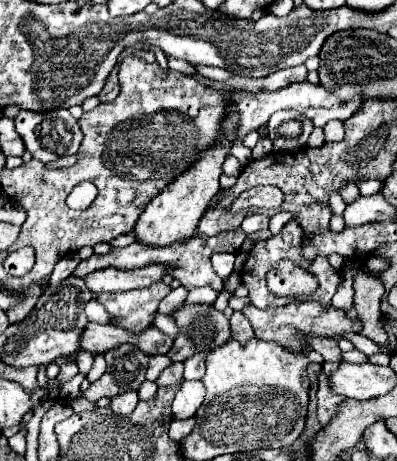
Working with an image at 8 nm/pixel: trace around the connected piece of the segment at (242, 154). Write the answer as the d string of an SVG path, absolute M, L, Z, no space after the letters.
M242 140L240 142L236 142L234 146L232 146L232 150L230 150L238 160L240 160L240 164L242 166L246 166L246 164L250 164L252 162L252 150L250 148L246 148L244 144L242 144Z

